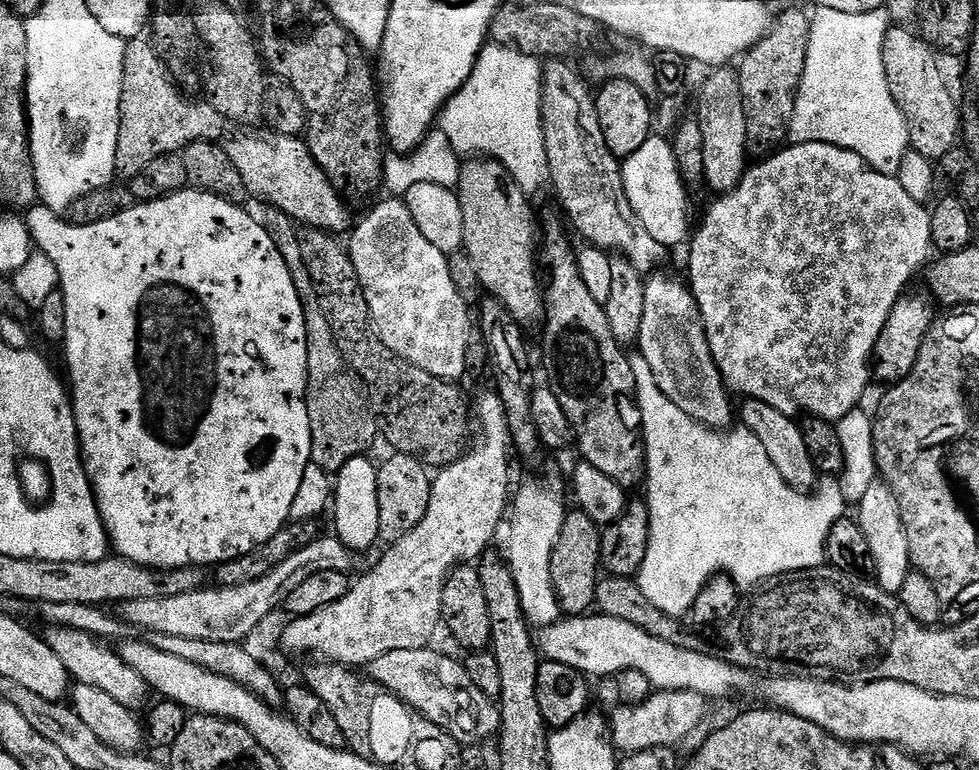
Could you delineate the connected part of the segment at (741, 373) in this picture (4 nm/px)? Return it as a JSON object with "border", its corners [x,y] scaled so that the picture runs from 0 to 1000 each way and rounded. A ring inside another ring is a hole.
{"border":[[[823,184],[806,186],[789,200],[781,213],[769,212],[751,247],[731,257],[727,271],[720,278],[719,287],[716,291],[714,287],[705,312],[707,323],[703,327],[701,364],[711,396],[715,399],[723,448],[735,488],[753,516],[756,513],[756,517],[777,519],[782,522],[782,527],[791,527],[791,532],[799,532],[799,538],[810,543],[816,542],[816,535],[821,535],[822,542],[835,540],[855,548],[869,534],[877,531],[880,506],[885,506],[889,497],[891,456],[897,444],[897,434],[901,434],[901,423],[905,423],[909,403],[913,403],[919,386],[924,383],[926,374],[923,373],[931,366],[932,357],[949,342],[948,327],[953,326],[952,277],[943,264],[934,261],[925,252],[915,229],[906,229],[893,221],[875,197],[840,184]]]}

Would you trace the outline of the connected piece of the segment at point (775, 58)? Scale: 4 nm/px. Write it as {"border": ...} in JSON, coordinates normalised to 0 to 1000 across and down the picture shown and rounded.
{"border":[[[805,10],[792,22],[789,39],[755,79],[756,116],[762,138],[764,181],[769,188],[788,194],[802,186],[805,165],[811,153],[811,138],[823,91],[823,70],[827,65],[826,17],[817,10]]]}

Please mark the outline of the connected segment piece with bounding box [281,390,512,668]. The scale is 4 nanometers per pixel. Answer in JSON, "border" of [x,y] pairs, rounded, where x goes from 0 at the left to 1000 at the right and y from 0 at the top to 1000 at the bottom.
{"border":[[[499,506],[499,509],[492,510],[487,519],[484,519],[484,540],[485,544],[486,540],[490,544],[490,578],[488,578],[486,583],[483,581],[481,586],[471,592],[469,597],[464,599],[459,608],[450,608],[444,614],[441,626],[441,640],[439,642],[439,657],[431,673],[431,678],[427,678],[427,683],[423,683],[423,688],[419,688],[415,694],[415,699],[403,703],[403,705],[397,710],[400,713],[385,730],[384,739],[382,739],[381,743],[374,744],[365,758],[363,755],[363,757],[356,762],[353,777],[349,777],[345,782],[341,782],[337,787],[333,787],[329,792],[325,792],[316,800],[304,800],[295,804],[291,813],[290,829],[287,836],[287,843],[293,851],[325,849],[323,852],[332,858],[350,862],[354,868],[372,868],[379,862],[384,855],[389,853],[390,849],[398,848],[401,844],[425,844],[438,840],[441,826],[446,825],[447,817],[451,810],[451,801],[449,797],[449,794],[451,792],[451,771],[454,770],[454,762],[458,755],[458,748],[464,739],[470,736],[471,732],[482,732],[483,730],[489,729],[491,723],[502,713],[498,710],[502,709],[503,700],[507,696],[507,690],[509,690],[510,686],[512,690],[513,682],[517,675],[517,666],[521,660],[521,634],[519,639],[519,587],[521,592],[523,565],[519,557],[517,532],[513,527],[511,510],[506,506]]]}

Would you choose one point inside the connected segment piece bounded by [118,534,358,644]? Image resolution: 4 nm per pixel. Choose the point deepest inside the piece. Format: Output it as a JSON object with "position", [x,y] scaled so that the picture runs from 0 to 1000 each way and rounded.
{"position":[221,797]}

